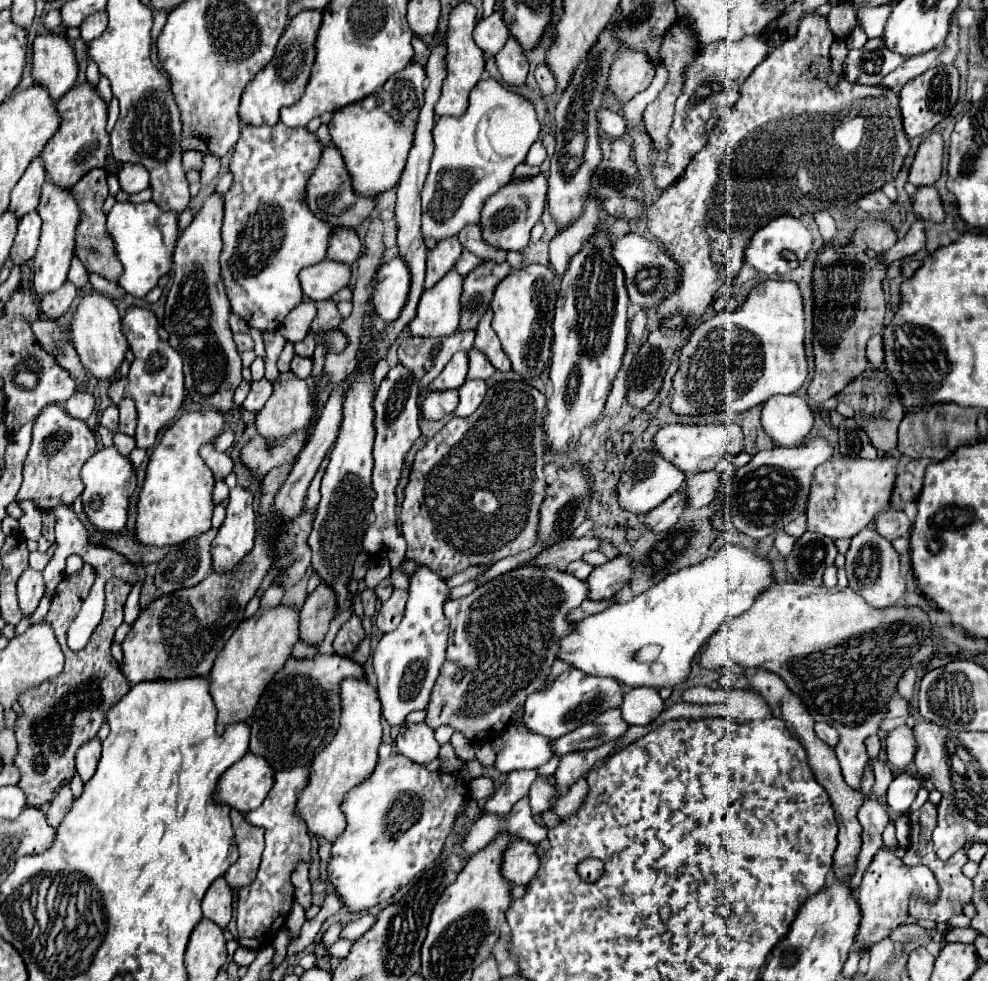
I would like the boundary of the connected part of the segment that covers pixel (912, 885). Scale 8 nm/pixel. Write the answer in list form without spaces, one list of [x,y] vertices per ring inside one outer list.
[[[882,848],[876,852],[872,864],[864,872],[862,884],[858,888],[858,904],[862,910],[860,930],[858,930],[858,946],[872,946],[886,938],[892,930],[908,920],[908,900],[910,896],[924,898],[928,902],[936,902],[940,890],[936,886],[936,878],[930,870],[916,870],[912,866],[904,866],[904,862],[896,856],[898,848]]]

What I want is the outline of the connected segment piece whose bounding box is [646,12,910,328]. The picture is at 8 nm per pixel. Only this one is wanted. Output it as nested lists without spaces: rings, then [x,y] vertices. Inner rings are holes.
[[[808,12],[800,20],[796,34],[782,40],[768,58],[756,66],[740,88],[738,102],[718,116],[706,146],[692,158],[684,174],[662,192],[652,208],[648,208],[648,230],[664,242],[666,250],[682,266],[680,286],[658,306],[658,314],[666,326],[674,328],[686,324],[706,310],[716,292],[732,282],[742,270],[744,250],[748,248],[752,234],[770,220],[778,216],[802,218],[808,212],[816,214],[830,208],[856,206],[862,196],[880,190],[898,176],[910,150],[900,118],[900,94],[884,86],[860,86],[848,82],[844,74],[840,74],[836,86],[830,86],[830,76],[832,60],[826,16]],[[856,116],[866,120],[864,140],[856,152],[846,154],[834,144],[832,132],[838,124]]]

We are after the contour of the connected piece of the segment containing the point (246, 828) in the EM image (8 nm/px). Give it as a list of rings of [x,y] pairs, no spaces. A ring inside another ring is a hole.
[[[238,810],[230,812],[230,820],[234,826],[234,834],[238,838],[240,858],[224,874],[224,878],[232,888],[242,888],[242,886],[248,886],[256,878],[258,866],[260,866],[260,856],[264,850],[264,830],[248,824],[244,820],[244,814]]]

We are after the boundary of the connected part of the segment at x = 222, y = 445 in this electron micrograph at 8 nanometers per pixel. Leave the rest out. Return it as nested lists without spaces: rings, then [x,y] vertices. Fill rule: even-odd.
[[[224,430],[218,438],[216,438],[216,450],[218,452],[226,452],[234,442],[234,432],[232,430]]]

